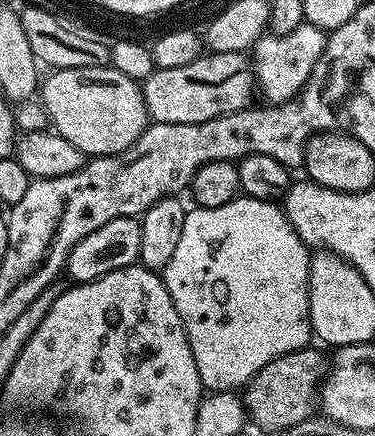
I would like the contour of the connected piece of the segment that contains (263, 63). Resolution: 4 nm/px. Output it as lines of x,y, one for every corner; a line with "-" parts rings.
305,21
300,28
292,28
292,32
287,34
276,34
267,32
254,43
252,47
252,69
256,79
257,89
267,99
270,104
279,104
282,102
291,102
309,82
316,64
322,59
322,53
326,51
327,31
319,26
313,26
311,22

